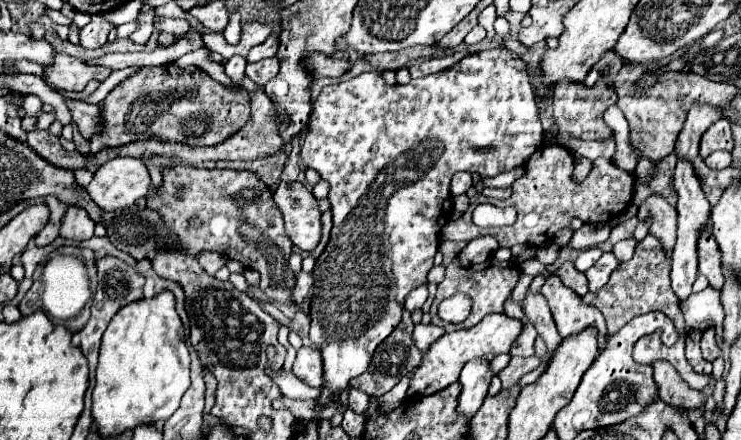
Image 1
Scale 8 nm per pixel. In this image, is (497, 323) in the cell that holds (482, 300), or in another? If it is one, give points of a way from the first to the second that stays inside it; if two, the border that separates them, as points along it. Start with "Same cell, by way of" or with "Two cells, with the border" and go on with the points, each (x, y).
Two cells, with the border (446, 333), (472, 328), (489, 314), (505, 313)

